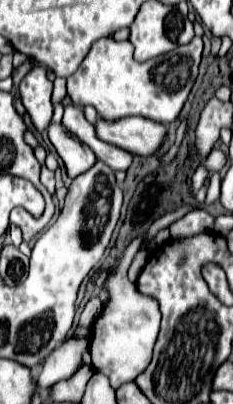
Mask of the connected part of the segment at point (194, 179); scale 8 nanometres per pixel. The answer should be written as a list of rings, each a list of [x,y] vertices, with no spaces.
[[[199,165],[190,179],[190,193],[195,195],[209,177],[207,169]]]

